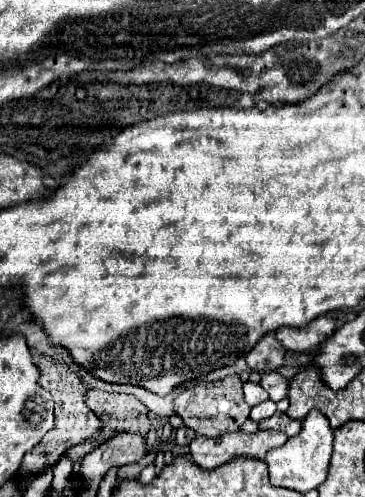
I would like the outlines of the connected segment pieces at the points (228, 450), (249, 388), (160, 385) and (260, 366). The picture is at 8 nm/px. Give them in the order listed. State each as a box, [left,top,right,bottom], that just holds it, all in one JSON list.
[[190,430,288,470],[244,382,268,406],[140,374,190,394],[246,334,284,374]]

